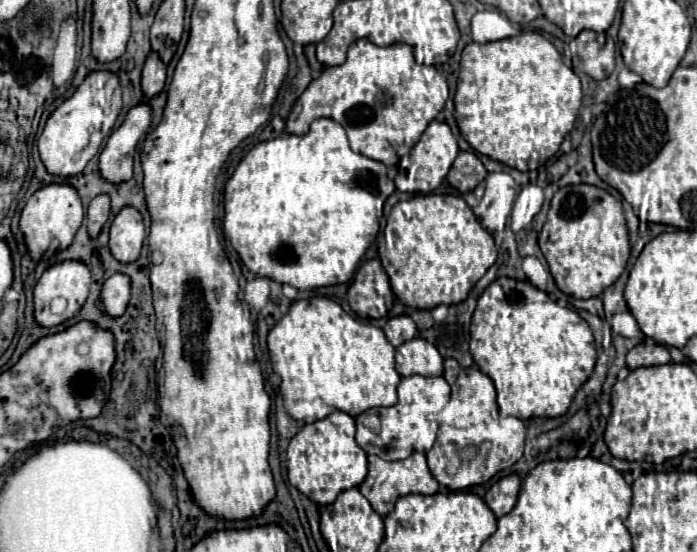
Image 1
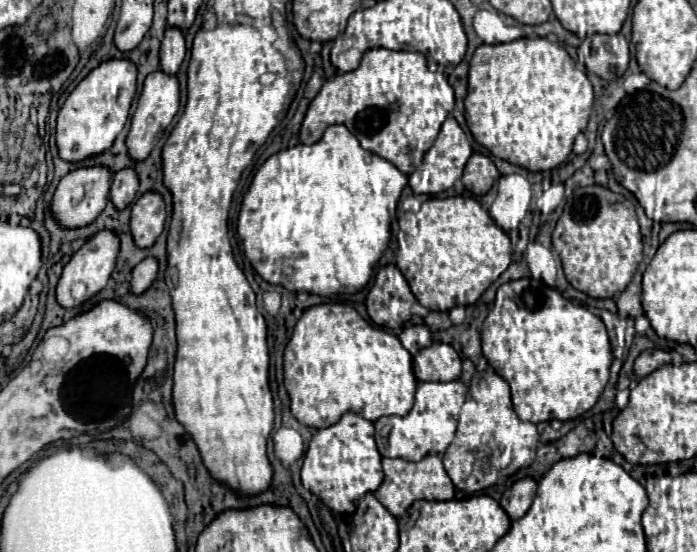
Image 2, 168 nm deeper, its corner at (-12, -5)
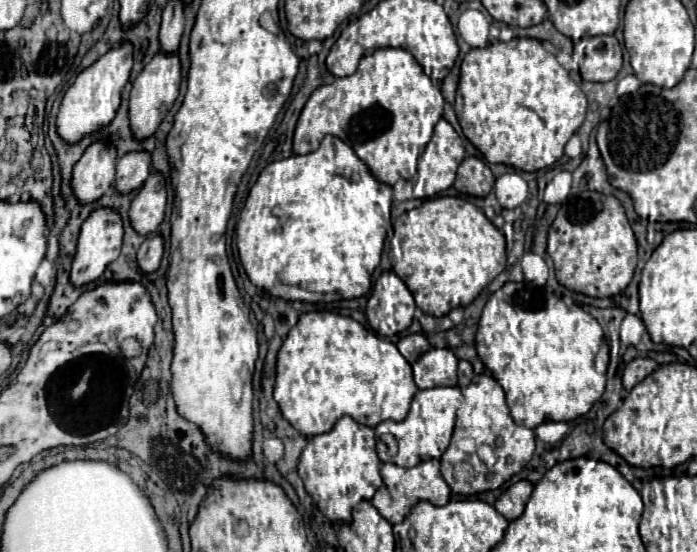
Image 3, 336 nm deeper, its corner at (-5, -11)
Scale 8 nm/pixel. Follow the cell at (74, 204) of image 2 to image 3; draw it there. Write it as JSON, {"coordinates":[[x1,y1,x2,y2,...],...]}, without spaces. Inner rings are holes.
{"coordinates":[[95,142,85,150,71,176,73,196,81,206,97,202,113,186,115,162,117,154,111,144]]}

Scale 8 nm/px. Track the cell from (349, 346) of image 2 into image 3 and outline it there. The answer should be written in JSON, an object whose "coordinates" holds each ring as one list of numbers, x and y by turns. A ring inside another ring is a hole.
{"coordinates":[[307,312,287,334,277,354,275,400,285,420,303,436,329,432,341,416,351,416,359,424,375,428,383,420,403,420,409,412,411,400,417,392,409,362,399,354,393,342,375,336,365,326,349,316,335,312]]}

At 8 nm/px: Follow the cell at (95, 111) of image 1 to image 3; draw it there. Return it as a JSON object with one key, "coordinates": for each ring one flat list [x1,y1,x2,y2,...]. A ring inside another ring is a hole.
{"coordinates":[[125,42,117,50,109,50,105,56,101,56,95,64,91,64,77,76,77,80,65,92,57,112,57,120,55,120,57,134,61,136,63,142,79,144,85,136,95,134,113,122,117,108,121,104,121,92,131,74,131,66,133,66,131,52,133,52,133,46]]}

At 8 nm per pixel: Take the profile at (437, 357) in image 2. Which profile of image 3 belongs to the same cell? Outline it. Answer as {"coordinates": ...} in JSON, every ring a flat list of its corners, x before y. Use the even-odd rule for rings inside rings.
{"coordinates":[[431,348,413,364,413,378,419,388,457,386,457,358,447,348]]}

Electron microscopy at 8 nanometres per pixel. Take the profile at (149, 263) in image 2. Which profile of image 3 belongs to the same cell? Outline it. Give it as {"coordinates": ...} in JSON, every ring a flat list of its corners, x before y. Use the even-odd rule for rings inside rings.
{"coordinates":[[159,234,147,236,137,252,137,264,141,272,145,274,155,272,161,264,161,258,163,258,163,238]]}

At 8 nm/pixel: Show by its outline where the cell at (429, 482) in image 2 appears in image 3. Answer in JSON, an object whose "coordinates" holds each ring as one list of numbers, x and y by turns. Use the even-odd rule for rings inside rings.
{"coordinates":[[427,460,427,462,421,462,413,468,401,468,397,464,383,464,381,478,383,478,383,486,375,492,371,504,391,524,403,522,403,518,409,514,411,506,415,506,421,500,427,500,435,506,445,506,449,502,451,490,439,472,439,460]]}

